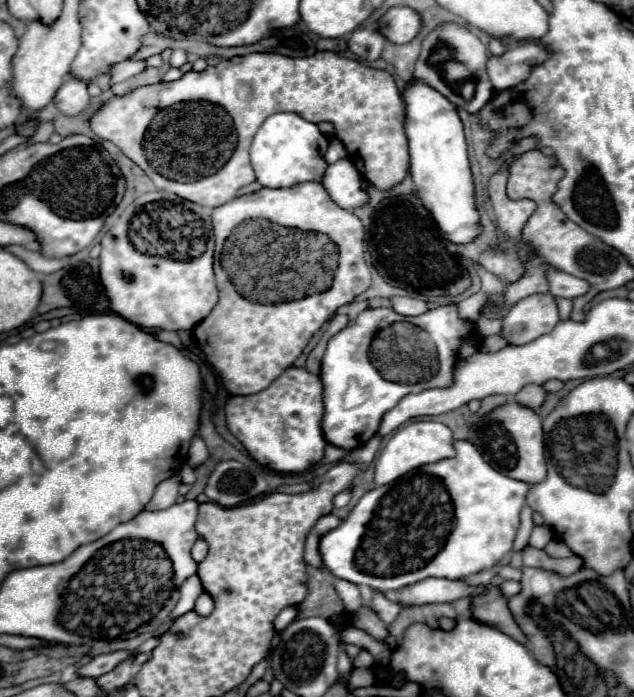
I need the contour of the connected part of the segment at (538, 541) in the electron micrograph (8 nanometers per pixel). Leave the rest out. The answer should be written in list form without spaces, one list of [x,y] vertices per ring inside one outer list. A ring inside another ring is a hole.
[[[541,525],[541,527],[533,527],[531,537],[529,537],[529,543],[527,543],[527,545],[533,545],[533,547],[543,549],[543,545],[545,545],[549,539],[553,539],[553,533],[551,533],[549,529],[545,529],[543,525]]]

